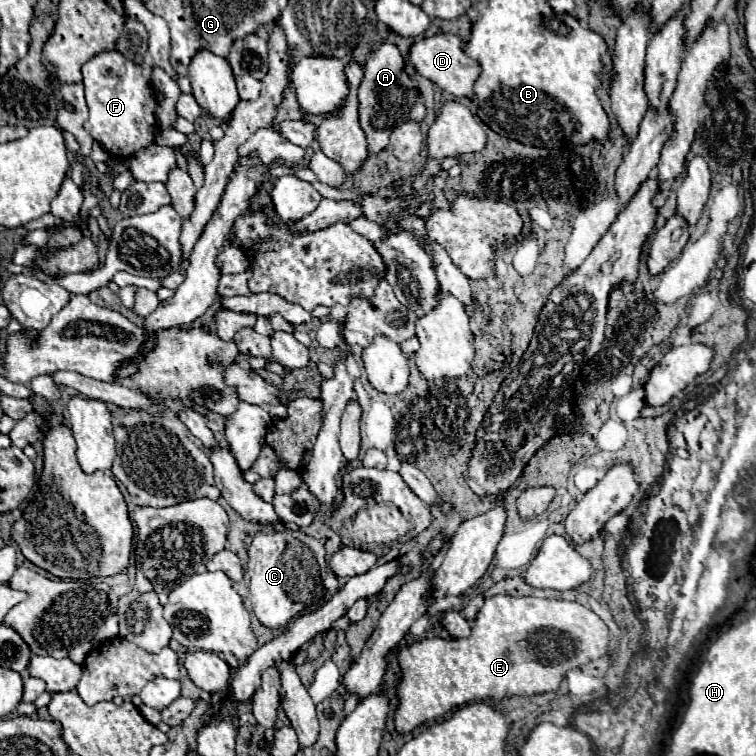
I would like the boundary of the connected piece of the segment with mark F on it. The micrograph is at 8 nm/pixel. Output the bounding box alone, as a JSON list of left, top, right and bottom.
[83,14,177,158]

